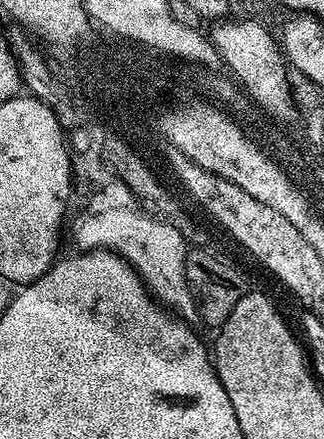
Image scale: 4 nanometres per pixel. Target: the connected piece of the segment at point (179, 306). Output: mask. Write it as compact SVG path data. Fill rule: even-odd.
M111 207L108 211L95 211L87 215L75 227L75 243L80 252L113 251L139 274L143 286L151 293L156 303L167 309L174 309L184 320L192 315L195 293L189 289L189 281L185 277L185 265L189 244L183 240L183 235L173 225L174 222L164 221L151 213L144 213L131 207Z

